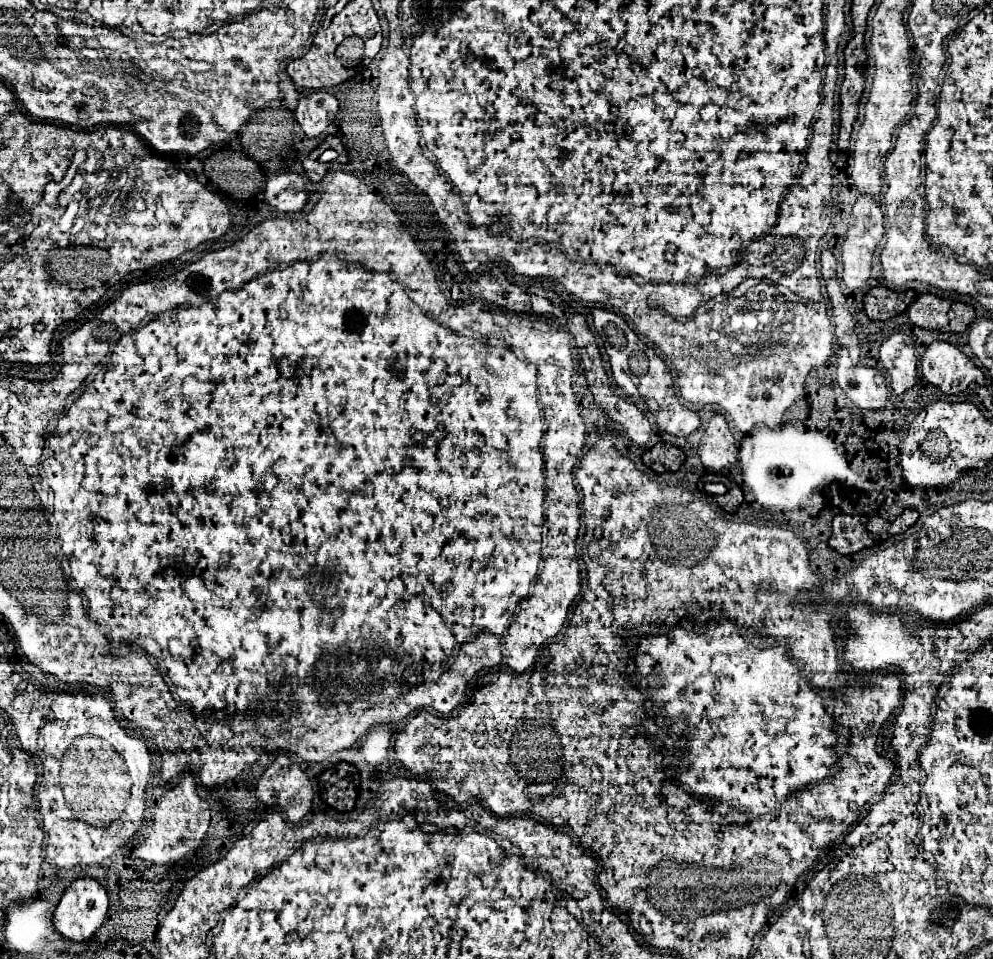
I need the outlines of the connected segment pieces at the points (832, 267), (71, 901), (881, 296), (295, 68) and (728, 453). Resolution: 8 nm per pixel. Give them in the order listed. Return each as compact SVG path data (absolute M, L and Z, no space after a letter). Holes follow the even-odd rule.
M825 250L823 252L823 256L821 256L821 272L823 272L823 278L825 280L831 280L831 276L835 278L835 270L837 270L837 262L835 262L835 256L829 252L829 250Z
M89 876L77 878L61 896L53 912L53 926L63 936L83 942L103 924L107 906L107 892L97 880Z
M877 286L865 296L863 304L865 304L865 312L871 320L889 320L893 316L903 314L913 300L915 300L915 292L911 292L911 290L899 294L885 286Z
M321 30L313 40L311 50L303 58L297 58L287 66L287 74L293 78L297 86L311 88L311 90L337 86L341 82L351 80L359 70L349 70L347 66L343 66L341 60L335 56L333 50L335 46L337 46L335 34L331 30ZM319 40L329 44L333 42L333 46L323 46L319 44Z
M713 416L699 444L699 458L709 470L723 470L735 462L737 444L723 416Z

